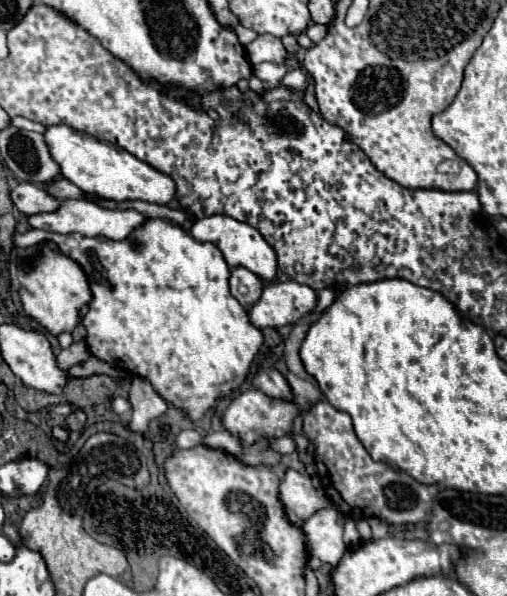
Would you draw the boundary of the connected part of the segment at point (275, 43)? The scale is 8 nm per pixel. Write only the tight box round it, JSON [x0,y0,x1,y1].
[248,35,288,65]

